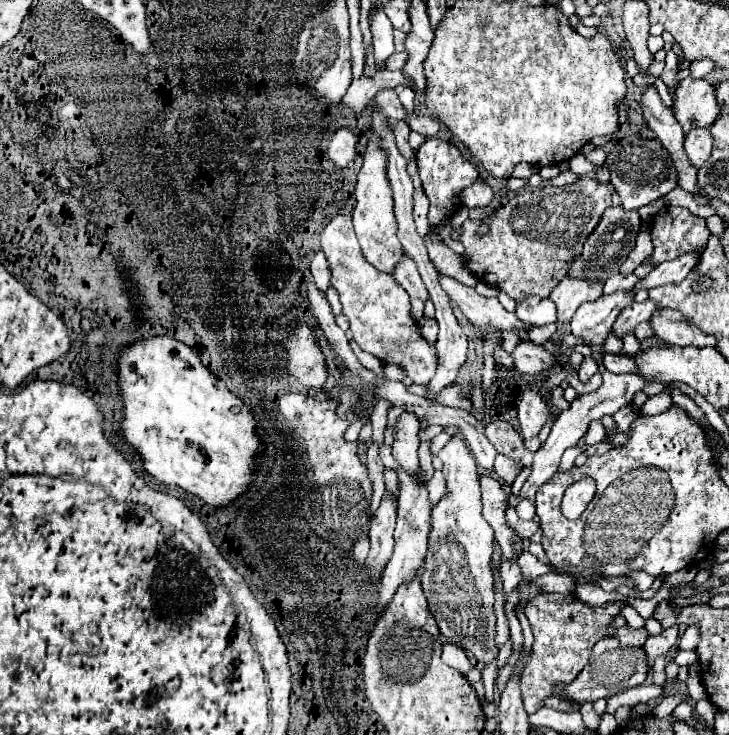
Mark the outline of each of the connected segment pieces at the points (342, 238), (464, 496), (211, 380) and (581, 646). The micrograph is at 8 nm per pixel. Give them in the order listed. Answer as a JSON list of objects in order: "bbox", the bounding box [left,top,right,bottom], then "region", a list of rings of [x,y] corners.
[{"bbox":[320,215,436,384],"region":[[[336,215],[324,227],[320,249],[330,261],[332,287],[340,293],[342,313],[350,321],[350,331],[358,347],[378,357],[382,363],[402,367],[406,377],[410,377],[414,383],[428,384],[436,373],[436,349],[424,339],[418,329],[418,323],[410,315],[410,297],[404,287],[400,287],[400,283],[396,283],[392,275],[376,271],[376,267],[372,267],[364,259],[350,215]]]},{"bbox":[422,437,496,665],"region":[[[454,437],[438,455],[444,463],[446,495],[432,507],[428,555],[424,559],[422,589],[428,599],[428,607],[436,617],[440,633],[472,653],[476,661],[488,665],[496,655],[496,615],[494,615],[494,577],[490,557],[494,551],[494,531],[482,517],[480,485],[476,461],[470,455],[462,439]]]},{"bbox":[116,335,262,505],"region":[[[154,335],[154,337],[146,337],[146,339],[140,339],[136,343],[130,343],[126,345],[120,355],[118,355],[118,371],[116,371],[116,385],[120,389],[120,397],[124,401],[124,417],[120,421],[120,435],[126,439],[126,443],[130,447],[134,447],[144,463],[144,469],[156,477],[158,481],[162,483],[168,483],[168,485],[178,485],[182,487],[184,491],[188,493],[194,493],[198,495],[200,499],[204,499],[206,503],[210,505],[226,505],[230,501],[236,501],[244,491],[246,487],[250,485],[250,479],[252,479],[252,471],[256,469],[256,463],[254,463],[254,455],[262,449],[260,447],[260,439],[256,435],[256,421],[252,417],[252,411],[250,407],[244,405],[244,401],[240,401],[236,395],[232,395],[200,361],[198,361],[198,355],[194,353],[194,349],[190,349],[188,345],[184,345],[182,341],[176,341],[172,337],[166,337],[166,335]]]},{"bbox":[520,593,648,713],"region":[[[538,593],[524,609],[532,633],[534,633],[534,645],[528,665],[524,667],[524,675],[520,677],[520,689],[522,689],[522,701],[524,709],[528,713],[534,713],[538,707],[542,707],[542,699],[552,695],[554,683],[570,683],[576,679],[576,675],[584,669],[588,663],[588,657],[592,653],[592,647],[604,639],[604,637],[618,637],[624,645],[642,645],[648,635],[646,629],[632,631],[628,627],[622,627],[618,631],[610,631],[608,625],[612,619],[620,613],[624,603],[606,603],[602,607],[590,607],[582,603],[576,595],[558,595],[558,593]]]}]

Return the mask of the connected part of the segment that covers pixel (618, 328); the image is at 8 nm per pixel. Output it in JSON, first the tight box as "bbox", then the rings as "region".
{"bbox":[612,299,658,339],"region":[[[650,299],[646,303],[630,303],[614,321],[612,325],[612,333],[622,339],[624,335],[632,333],[634,327],[640,323],[640,321],[648,321],[652,317],[652,313],[658,309],[656,303],[652,303]]]}

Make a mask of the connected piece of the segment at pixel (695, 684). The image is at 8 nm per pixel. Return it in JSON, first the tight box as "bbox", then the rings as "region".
{"bbox":[686,673,708,701],"region":[[[692,673],[686,683],[688,683],[688,693],[690,693],[690,697],[694,701],[700,701],[700,699],[706,699],[708,697],[706,691],[704,691],[704,687],[702,687],[702,681],[700,681],[700,675],[698,673]]]}

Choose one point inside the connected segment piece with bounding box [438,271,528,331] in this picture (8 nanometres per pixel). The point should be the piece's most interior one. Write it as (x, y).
(481, 310)

